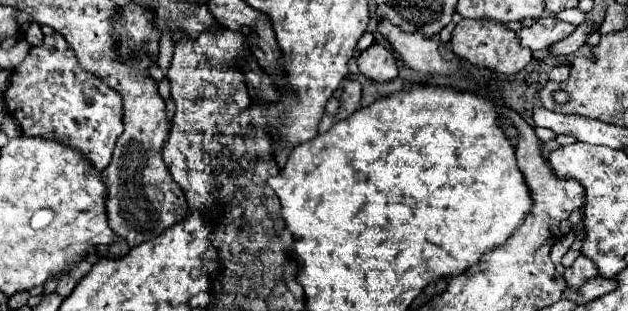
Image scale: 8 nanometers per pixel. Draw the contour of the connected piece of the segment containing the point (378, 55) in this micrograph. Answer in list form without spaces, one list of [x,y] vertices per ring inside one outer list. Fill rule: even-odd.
[[[374,43],[358,57],[360,73],[374,81],[390,81],[398,77],[398,61],[384,45]]]

